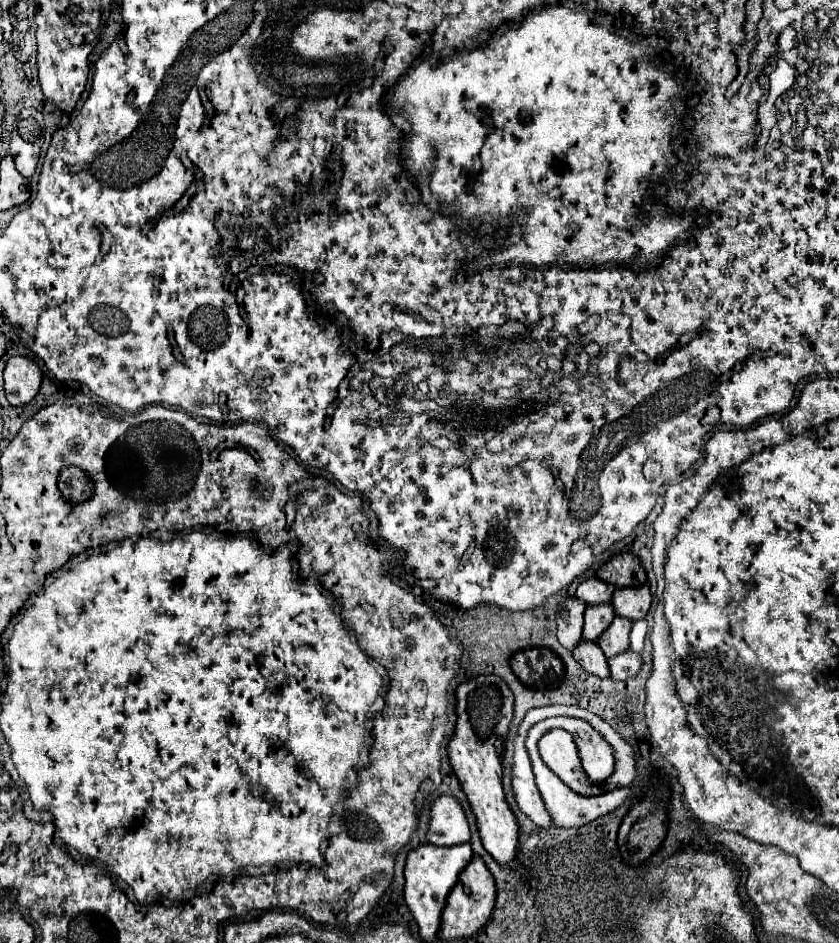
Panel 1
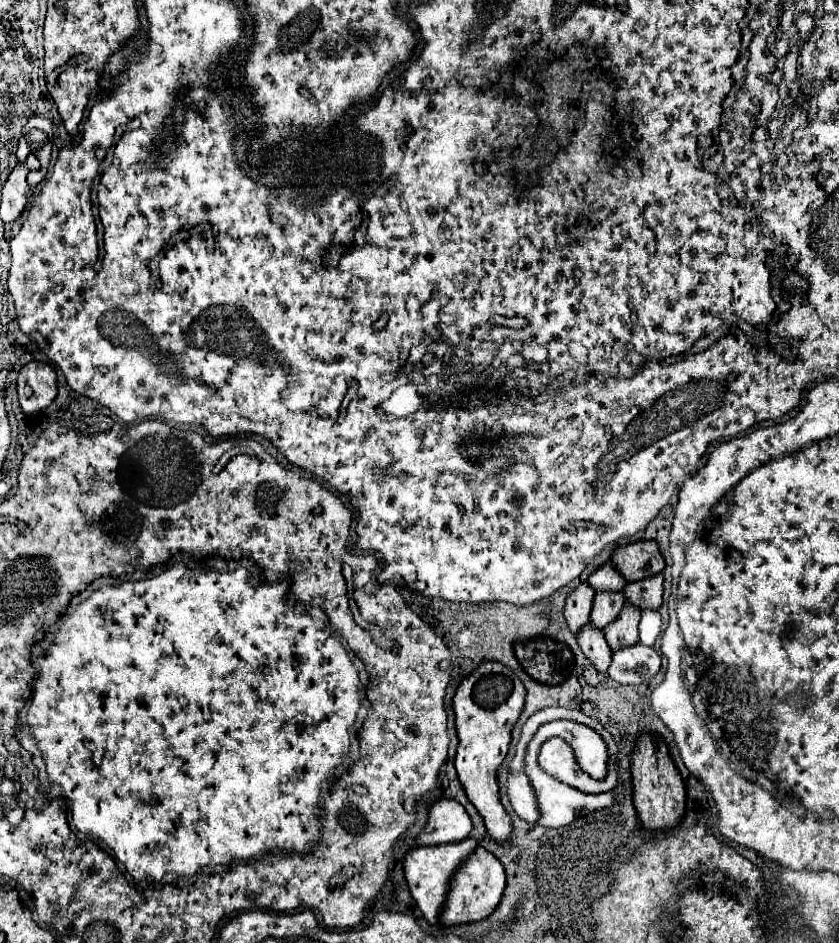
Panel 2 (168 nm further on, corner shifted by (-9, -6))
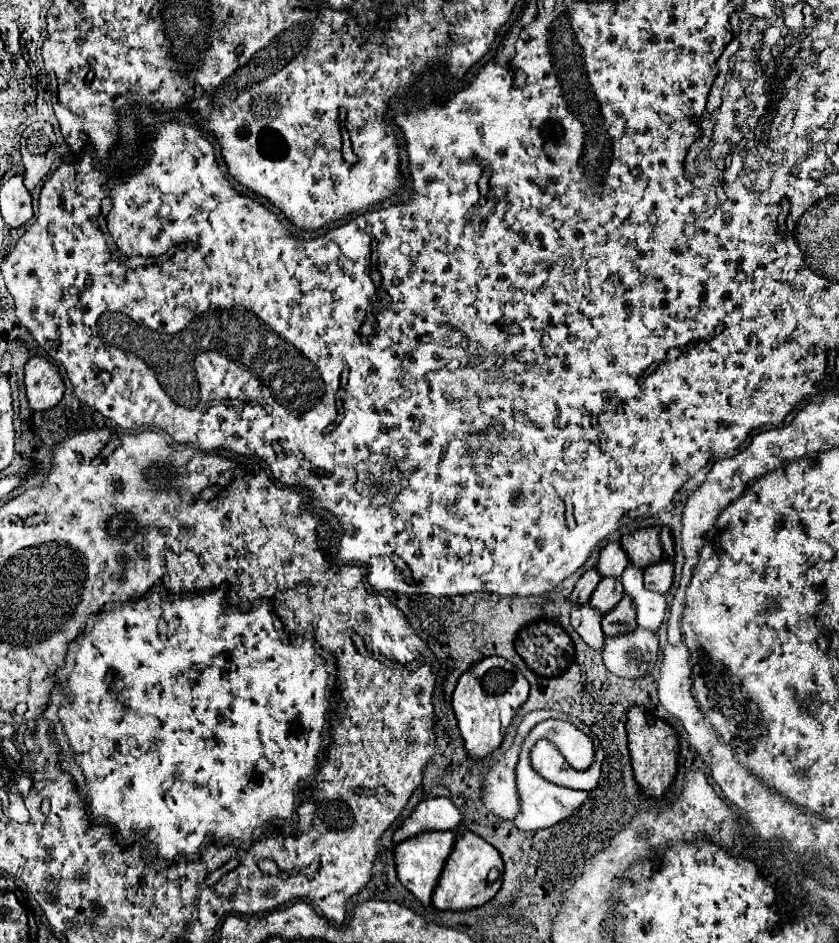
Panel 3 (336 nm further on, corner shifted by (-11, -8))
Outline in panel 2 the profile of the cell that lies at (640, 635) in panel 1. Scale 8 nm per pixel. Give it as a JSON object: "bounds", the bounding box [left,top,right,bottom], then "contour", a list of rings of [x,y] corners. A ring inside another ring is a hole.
{"bounds":[640,611,662,645],"contour":[[[642,611],[642,621],[640,621],[640,643],[644,645],[654,645],[658,633],[660,633],[662,621],[658,611]]]}

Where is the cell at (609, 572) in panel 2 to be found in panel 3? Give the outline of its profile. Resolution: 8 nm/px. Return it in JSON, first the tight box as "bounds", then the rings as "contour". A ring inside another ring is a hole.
{"bounds":[598,541,628,577],"contour":[[[620,541],[608,543],[602,551],[600,551],[600,559],[598,559],[598,571],[602,577],[620,577],[622,571],[628,567],[628,555],[624,553]]]}

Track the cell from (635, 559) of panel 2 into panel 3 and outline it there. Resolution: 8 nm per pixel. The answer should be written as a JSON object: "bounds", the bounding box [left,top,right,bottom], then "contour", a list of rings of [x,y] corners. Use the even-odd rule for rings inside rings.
{"bounds":[622,525,674,569],"contour":[[[658,525],[624,535],[622,547],[630,561],[642,569],[652,563],[674,559],[674,537],[670,529]]]}

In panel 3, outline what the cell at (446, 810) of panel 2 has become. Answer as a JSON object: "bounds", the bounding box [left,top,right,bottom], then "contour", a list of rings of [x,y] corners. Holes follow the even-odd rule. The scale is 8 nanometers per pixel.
{"bounds":[392,797,462,843],"contour":[[[448,797],[424,799],[414,813],[396,829],[392,841],[400,843],[426,831],[454,831],[462,825],[462,815]]]}

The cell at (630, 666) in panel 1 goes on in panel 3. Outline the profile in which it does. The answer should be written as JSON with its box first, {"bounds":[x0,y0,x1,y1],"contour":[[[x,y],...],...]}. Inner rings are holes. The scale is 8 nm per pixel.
{"bounds":[602,627,658,679],"contour":[[[636,627],[632,633],[606,637],[602,649],[608,671],[618,677],[636,679],[652,671],[658,657],[658,637],[648,629]]]}

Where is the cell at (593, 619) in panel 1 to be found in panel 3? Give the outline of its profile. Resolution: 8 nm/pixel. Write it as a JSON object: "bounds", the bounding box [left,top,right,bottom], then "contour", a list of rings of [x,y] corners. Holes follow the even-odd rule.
{"bounds":[590,577,624,613],"contour":[[[602,577],[602,581],[598,583],[598,587],[594,589],[594,593],[590,597],[590,603],[600,613],[606,613],[618,605],[622,595],[624,595],[624,589],[622,589],[620,581],[616,581],[614,577]]]}

